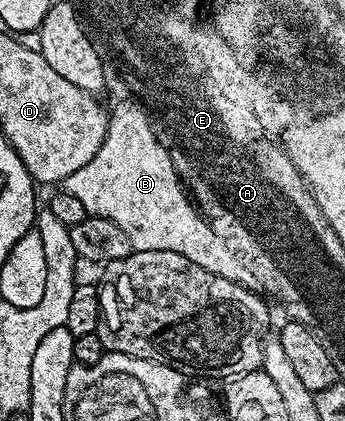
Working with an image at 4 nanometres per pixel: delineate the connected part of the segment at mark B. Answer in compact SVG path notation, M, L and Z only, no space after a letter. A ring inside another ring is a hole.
M134 98L119 99L116 101L114 107L110 108L108 132L105 135L104 143L100 146L99 153L82 168L77 169L71 176L67 177L64 181L64 190L69 195L78 198L82 202L86 214L98 219L109 219L114 221L123 231L127 234L127 237L131 239L132 247L137 251L157 251L157 252L173 252L179 253L180 256L187 257L195 265L199 265L200 268L206 269L207 272L215 273L216 276L226 277L227 280L241 283L245 286L251 287L255 285L253 274L243 265L241 259L235 254L233 250L225 243L224 239L221 239L213 229L212 224L197 210L196 206L192 203L188 192L184 189L180 175L177 174L176 167L170 159L169 151L163 149L162 143L154 135L152 118L150 114L144 109L144 106L137 102Z

